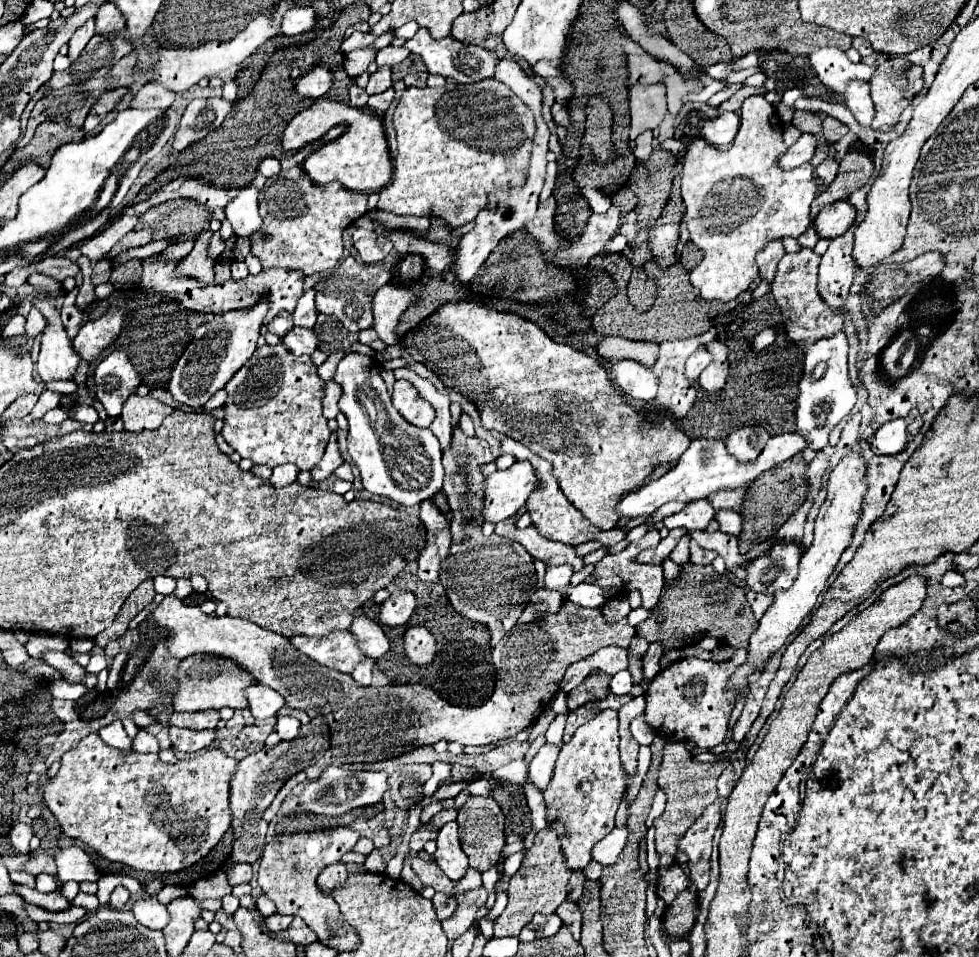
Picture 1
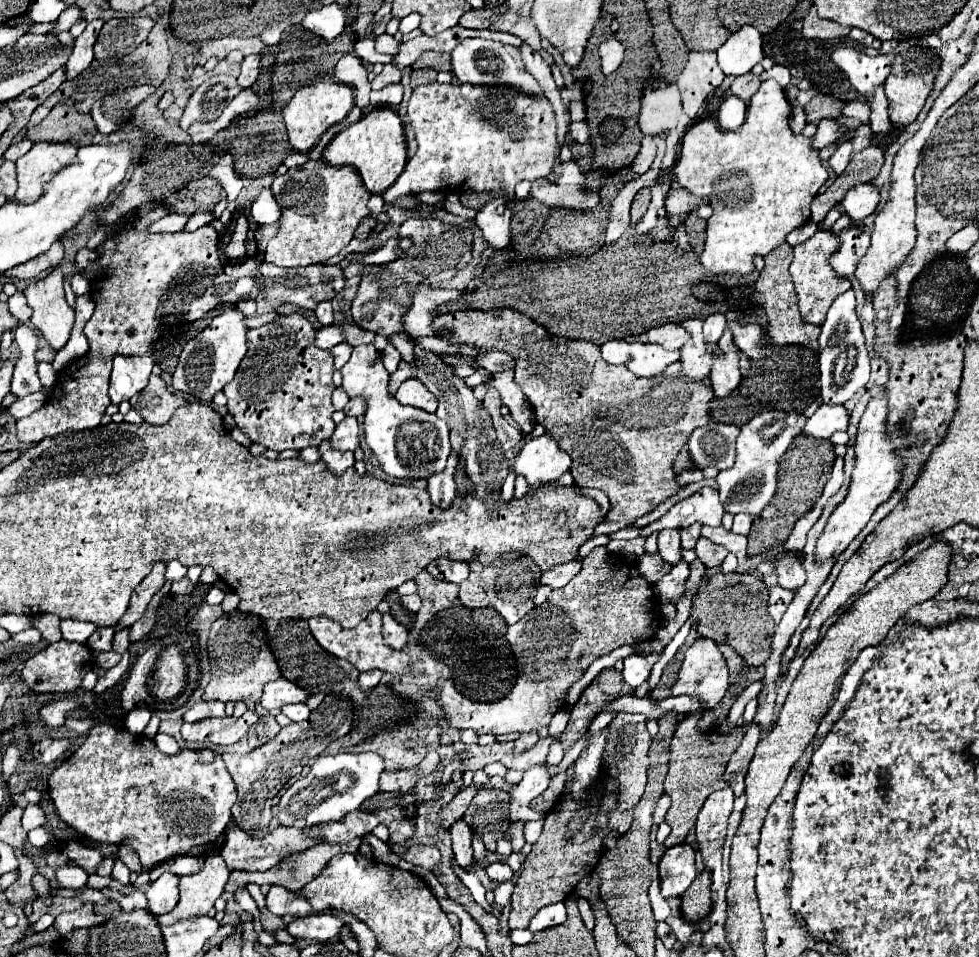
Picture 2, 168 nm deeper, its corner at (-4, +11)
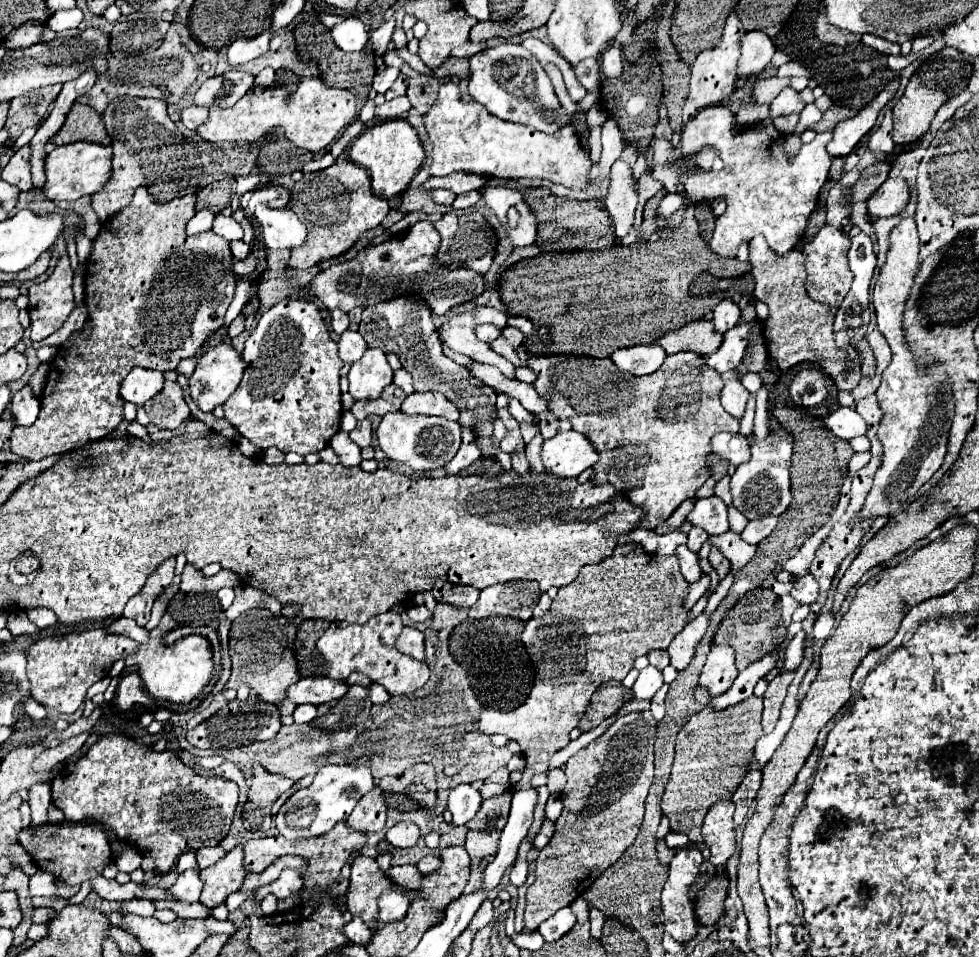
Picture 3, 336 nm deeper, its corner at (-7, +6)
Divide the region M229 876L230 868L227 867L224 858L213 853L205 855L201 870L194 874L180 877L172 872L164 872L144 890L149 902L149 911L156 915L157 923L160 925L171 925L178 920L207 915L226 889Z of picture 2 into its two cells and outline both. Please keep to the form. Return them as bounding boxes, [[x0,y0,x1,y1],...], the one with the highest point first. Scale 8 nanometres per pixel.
[[156,853,230,925],[144,872,180,915]]

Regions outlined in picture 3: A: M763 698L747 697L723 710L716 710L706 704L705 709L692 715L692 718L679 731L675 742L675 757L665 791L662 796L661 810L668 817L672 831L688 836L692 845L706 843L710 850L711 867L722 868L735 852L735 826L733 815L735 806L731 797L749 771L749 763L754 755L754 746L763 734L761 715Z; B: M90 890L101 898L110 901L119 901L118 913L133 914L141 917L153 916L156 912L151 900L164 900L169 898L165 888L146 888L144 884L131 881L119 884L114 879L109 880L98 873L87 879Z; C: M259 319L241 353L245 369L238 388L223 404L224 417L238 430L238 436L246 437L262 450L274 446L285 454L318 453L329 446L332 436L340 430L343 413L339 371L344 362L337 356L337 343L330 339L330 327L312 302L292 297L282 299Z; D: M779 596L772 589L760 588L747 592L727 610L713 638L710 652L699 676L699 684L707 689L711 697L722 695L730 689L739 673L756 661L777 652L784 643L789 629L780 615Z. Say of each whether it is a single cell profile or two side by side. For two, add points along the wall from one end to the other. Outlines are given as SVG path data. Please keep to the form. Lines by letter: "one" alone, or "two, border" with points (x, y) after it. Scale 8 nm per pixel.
A: two, border (730, 799), (718, 800), (708, 809), (703, 817), (700, 828), (703, 841)
B: two, border (150, 900), (135, 897), (119, 902)
C: one
D: two, border (713, 644), (725, 643), (729, 645), (733, 649), (734, 664), (739, 670)

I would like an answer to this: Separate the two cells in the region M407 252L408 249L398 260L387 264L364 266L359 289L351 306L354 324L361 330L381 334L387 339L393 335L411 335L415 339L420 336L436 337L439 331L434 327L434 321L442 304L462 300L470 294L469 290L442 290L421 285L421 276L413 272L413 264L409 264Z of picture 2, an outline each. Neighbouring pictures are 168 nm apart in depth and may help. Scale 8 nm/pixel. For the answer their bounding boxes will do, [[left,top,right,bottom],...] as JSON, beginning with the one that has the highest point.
[[351,250,421,339],[404,285,469,339]]

